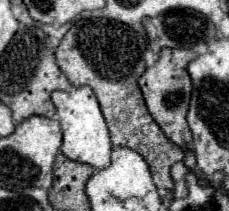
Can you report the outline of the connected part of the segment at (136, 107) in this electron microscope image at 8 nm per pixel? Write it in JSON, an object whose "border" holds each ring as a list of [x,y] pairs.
{"border":[[[76,20],[56,48],[56,62],[72,86],[90,86],[94,90],[108,124],[112,144],[140,152],[140,156],[144,156],[150,166],[156,188],[174,190],[170,168],[184,158],[184,152],[180,146],[166,138],[166,134],[150,116],[140,94],[138,78],[146,66],[140,48],[136,48],[136,32],[116,20]]]}

